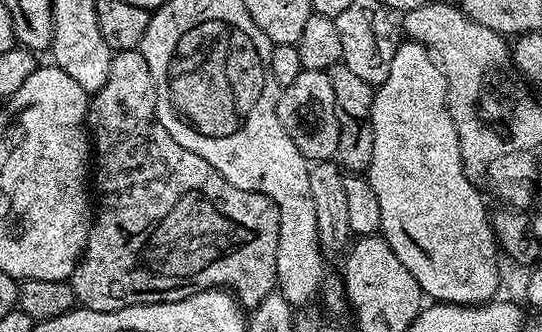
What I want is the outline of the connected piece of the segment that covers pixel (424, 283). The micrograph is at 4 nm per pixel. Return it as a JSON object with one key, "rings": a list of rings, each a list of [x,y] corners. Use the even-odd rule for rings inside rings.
{"rings":[[[410,39],[399,44],[397,55],[393,55],[393,63],[389,67],[389,75],[385,75],[383,82],[375,89],[370,123],[373,127],[373,159],[371,168],[367,170],[365,176],[377,194],[377,203],[381,206],[381,236],[389,243],[393,255],[397,255],[397,259],[401,259],[401,263],[405,263],[405,267],[413,274],[413,279],[417,279],[424,294],[432,302],[444,305],[482,305],[492,300],[498,294],[495,292],[499,289],[499,257],[501,258],[501,253],[497,248],[495,232],[491,229],[489,208],[487,209],[486,203],[483,202],[484,194],[470,181],[463,170],[457,127],[449,115],[447,106],[447,80],[443,72],[439,70],[439,64],[431,58],[431,52],[427,50],[426,45]]]}

